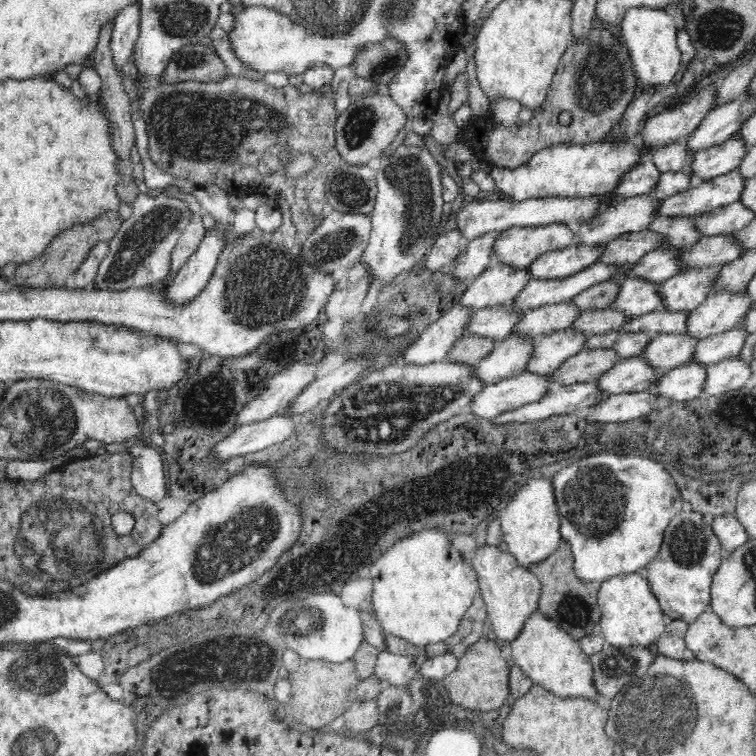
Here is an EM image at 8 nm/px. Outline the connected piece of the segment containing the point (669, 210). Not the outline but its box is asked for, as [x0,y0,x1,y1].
[658,168,748,215]

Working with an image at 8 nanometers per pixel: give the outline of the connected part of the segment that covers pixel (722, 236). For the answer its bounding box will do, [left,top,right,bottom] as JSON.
[682,233,746,269]

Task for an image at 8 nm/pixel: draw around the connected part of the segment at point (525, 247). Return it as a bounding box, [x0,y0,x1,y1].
[494,224,577,267]

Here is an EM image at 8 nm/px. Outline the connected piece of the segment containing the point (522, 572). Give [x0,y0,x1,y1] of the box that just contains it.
[470,542,542,641]

